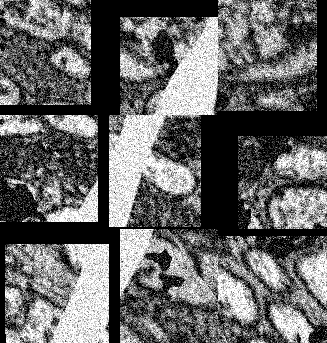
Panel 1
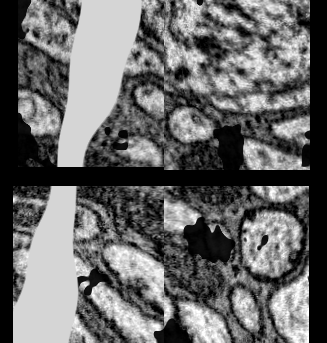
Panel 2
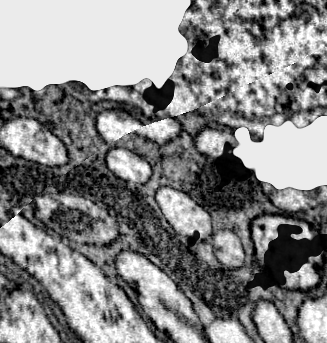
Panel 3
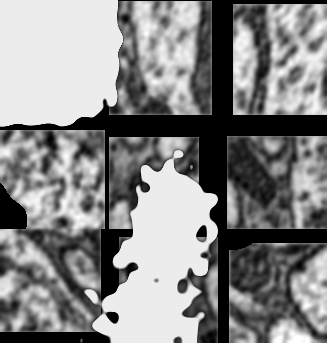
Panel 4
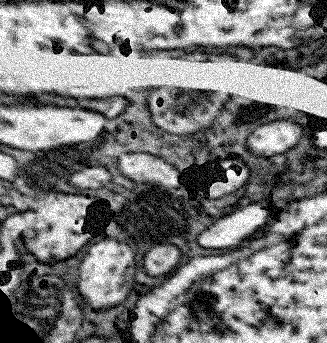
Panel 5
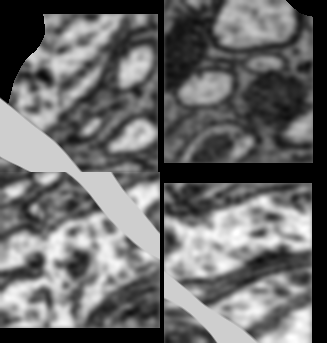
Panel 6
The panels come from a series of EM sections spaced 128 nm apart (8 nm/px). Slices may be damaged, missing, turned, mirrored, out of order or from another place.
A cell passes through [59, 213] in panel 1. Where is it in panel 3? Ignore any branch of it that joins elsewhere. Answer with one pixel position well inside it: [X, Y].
[173, 312]

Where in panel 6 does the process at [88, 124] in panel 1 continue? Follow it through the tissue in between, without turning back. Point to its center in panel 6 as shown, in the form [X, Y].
[139, 134]

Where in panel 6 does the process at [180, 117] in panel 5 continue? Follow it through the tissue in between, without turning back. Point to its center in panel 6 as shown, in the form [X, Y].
[221, 146]

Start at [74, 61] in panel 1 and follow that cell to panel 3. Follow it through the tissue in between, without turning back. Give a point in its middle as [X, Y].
[119, 129]

